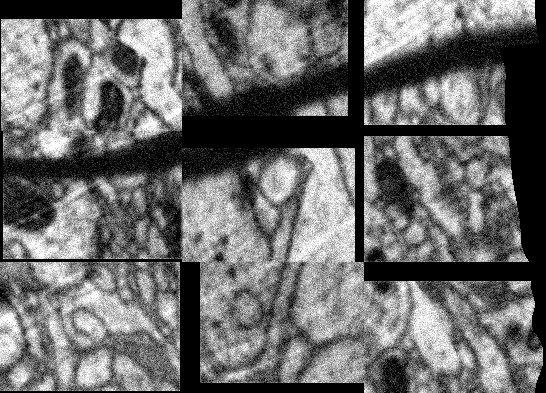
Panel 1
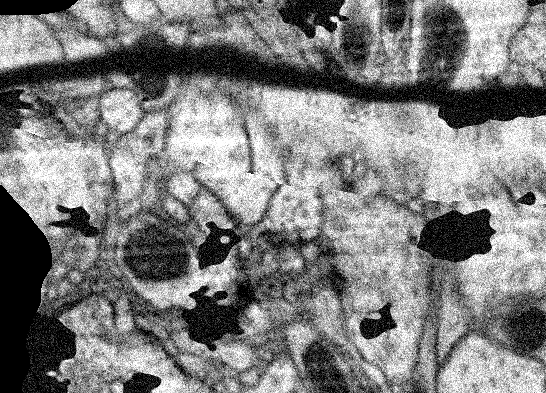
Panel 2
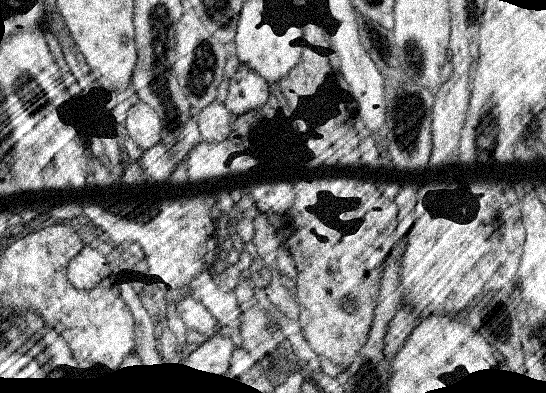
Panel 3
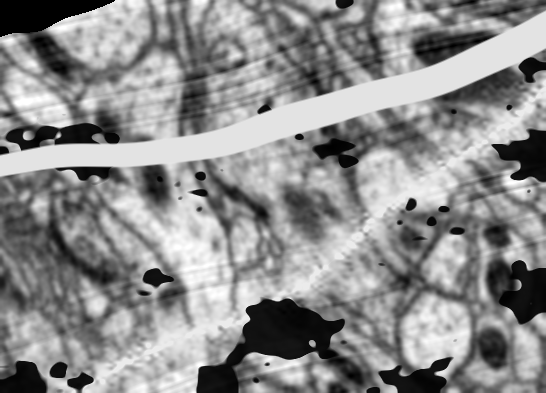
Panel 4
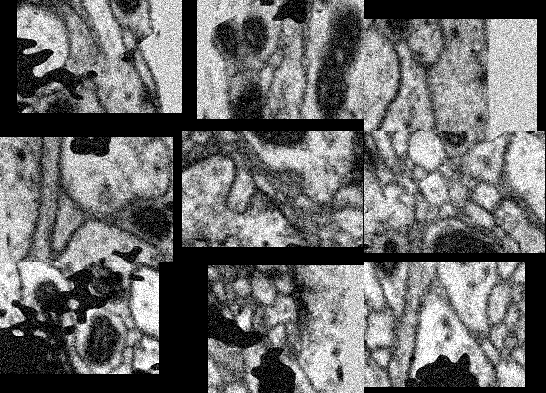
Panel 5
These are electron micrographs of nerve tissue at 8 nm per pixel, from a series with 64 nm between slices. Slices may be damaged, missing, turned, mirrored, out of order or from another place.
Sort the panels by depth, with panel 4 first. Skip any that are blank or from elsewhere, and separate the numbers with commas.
4, 1, 3, 5, 2

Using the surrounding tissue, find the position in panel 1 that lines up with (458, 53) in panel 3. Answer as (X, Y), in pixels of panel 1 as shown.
(320, 61)

